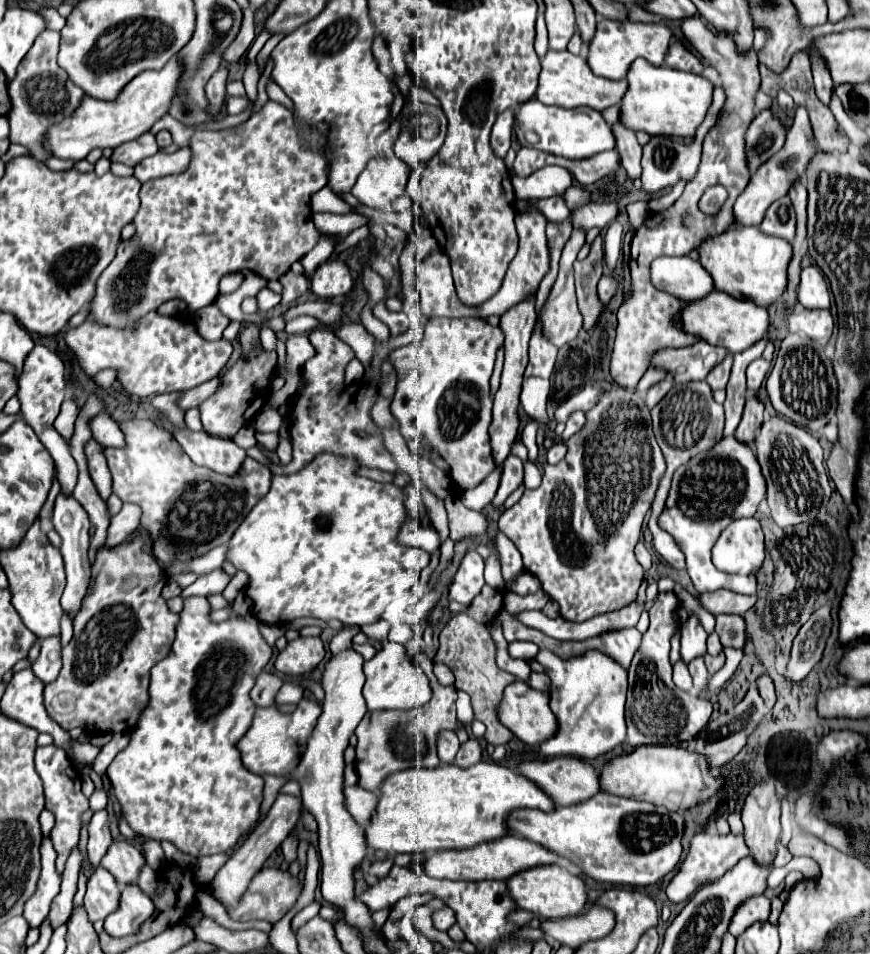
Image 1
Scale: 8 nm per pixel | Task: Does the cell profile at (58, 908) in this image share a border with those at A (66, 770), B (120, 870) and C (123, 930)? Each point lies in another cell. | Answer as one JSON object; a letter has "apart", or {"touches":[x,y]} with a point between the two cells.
{"A":{"touches":[67,858]},"B":"apart","C":"apart"}

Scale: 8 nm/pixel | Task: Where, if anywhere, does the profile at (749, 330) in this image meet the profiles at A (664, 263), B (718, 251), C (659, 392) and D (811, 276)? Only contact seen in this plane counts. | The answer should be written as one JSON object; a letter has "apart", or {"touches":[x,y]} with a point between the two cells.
{"A":{"touches":[702,298]},"B":{"touches":[743,298]},"C":"apart","D":"apart"}

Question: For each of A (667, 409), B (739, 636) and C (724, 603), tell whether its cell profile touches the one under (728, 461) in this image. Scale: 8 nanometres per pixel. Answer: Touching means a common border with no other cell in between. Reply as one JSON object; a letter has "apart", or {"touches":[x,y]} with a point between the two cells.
{"A":{"touches":[666,499]},"B":"apart","C":{"touches":[730,590]}}

